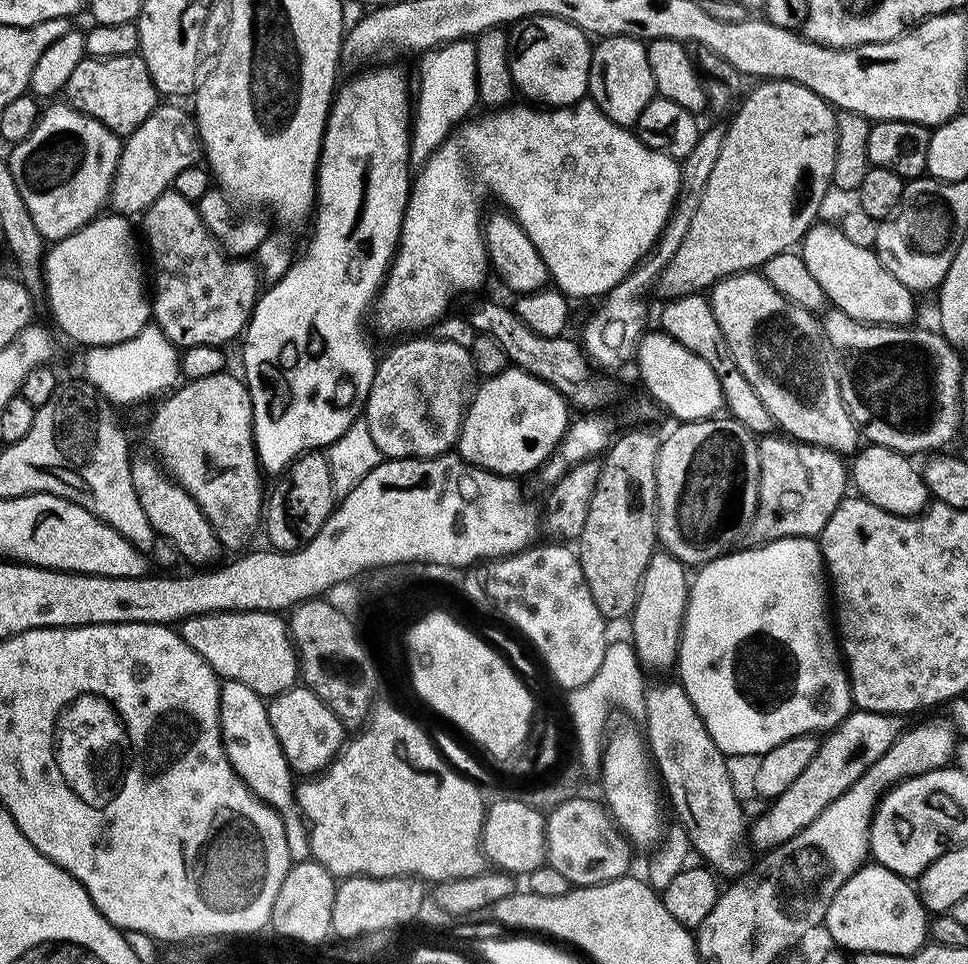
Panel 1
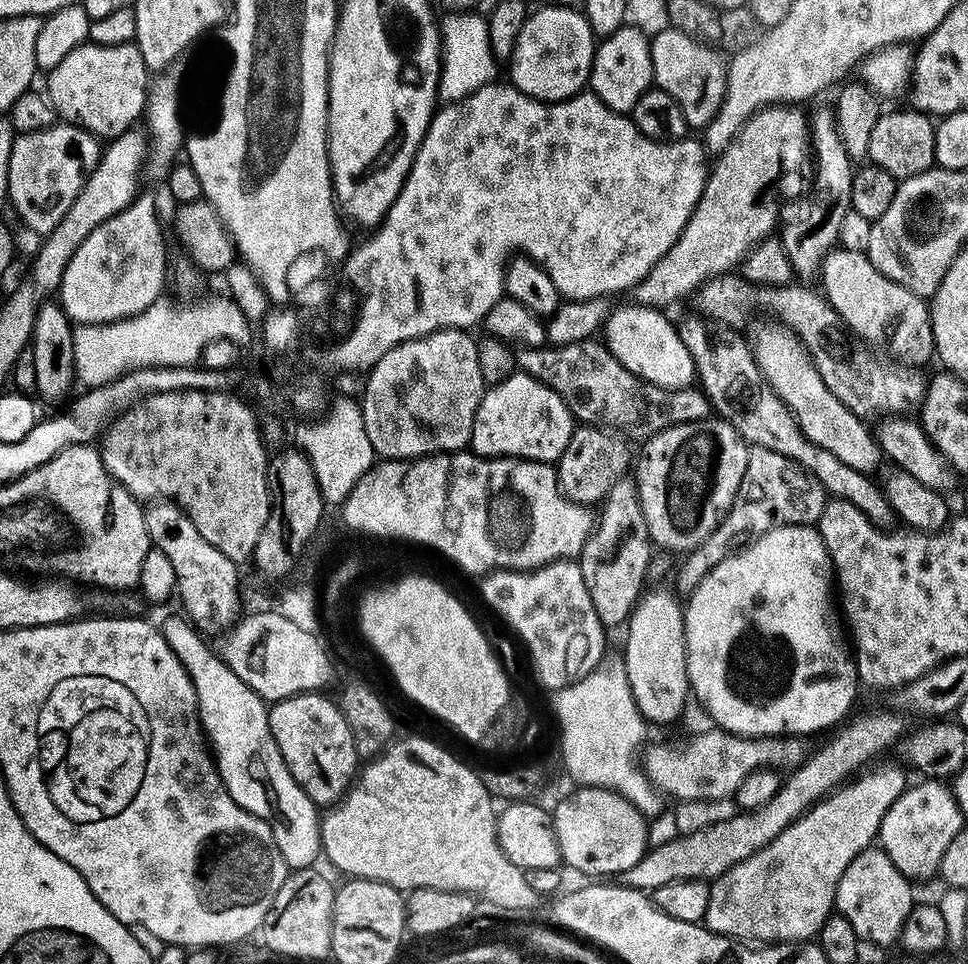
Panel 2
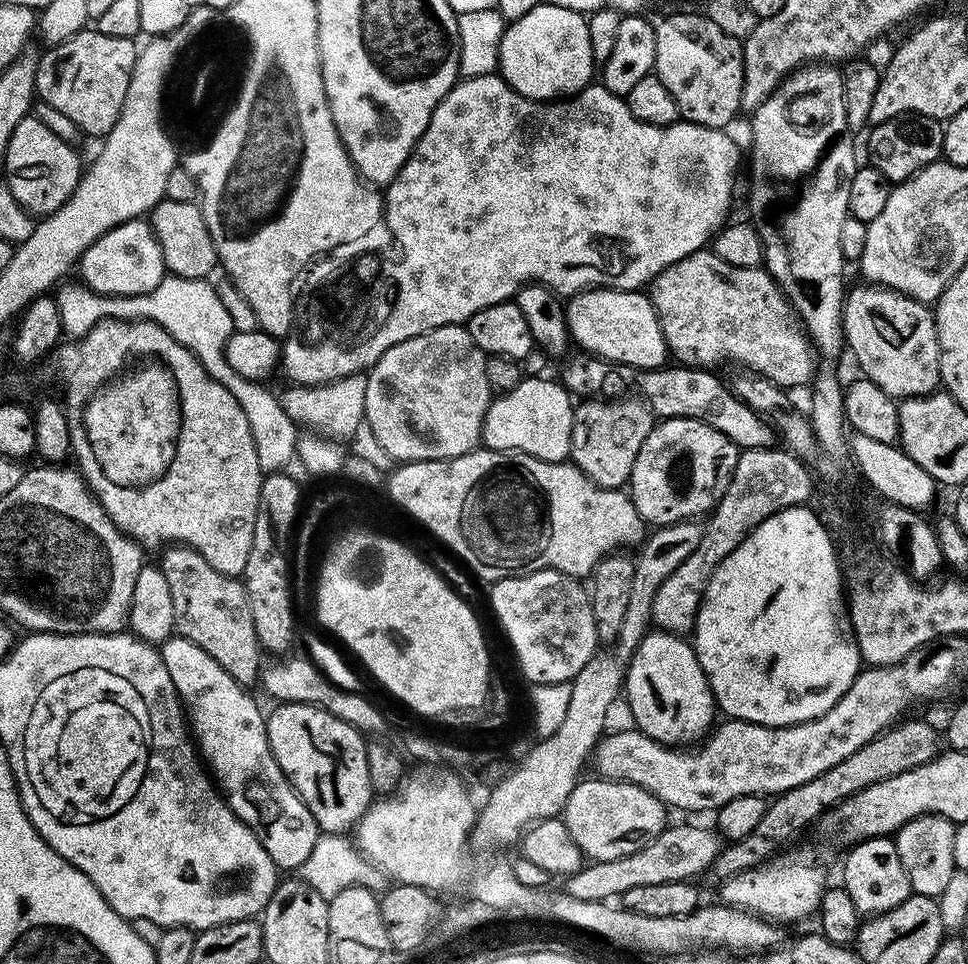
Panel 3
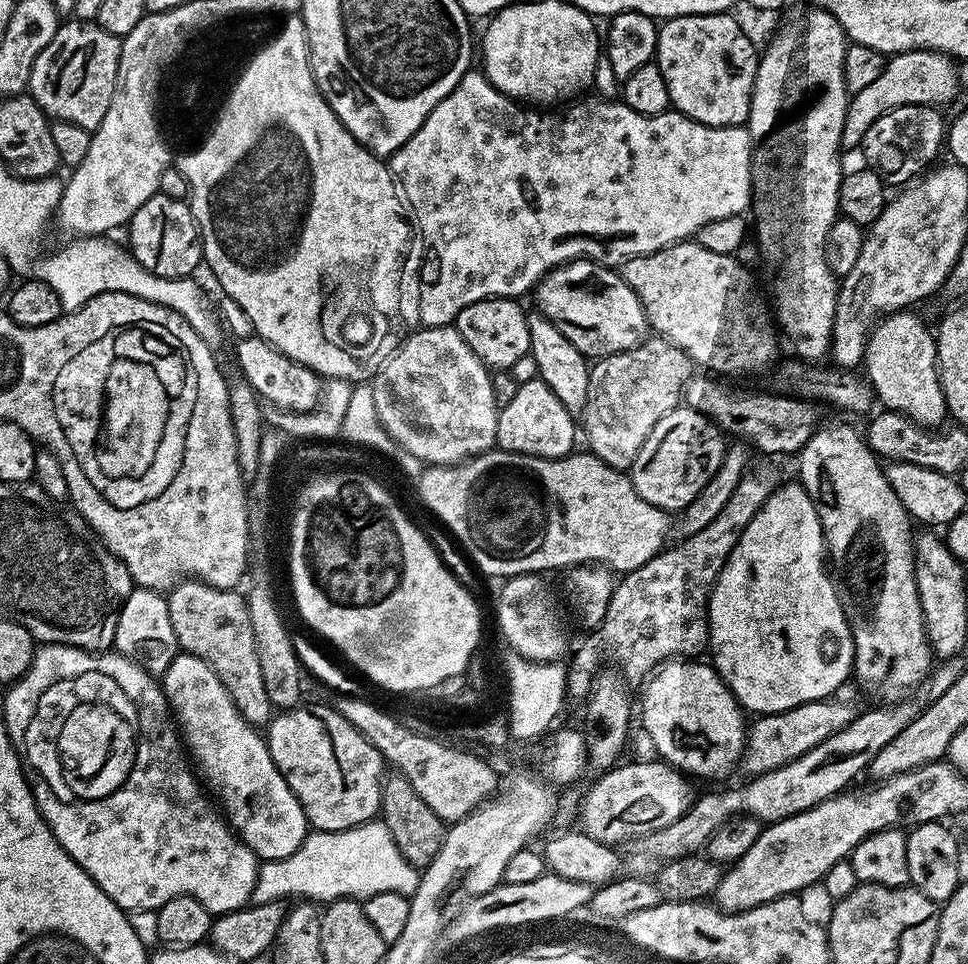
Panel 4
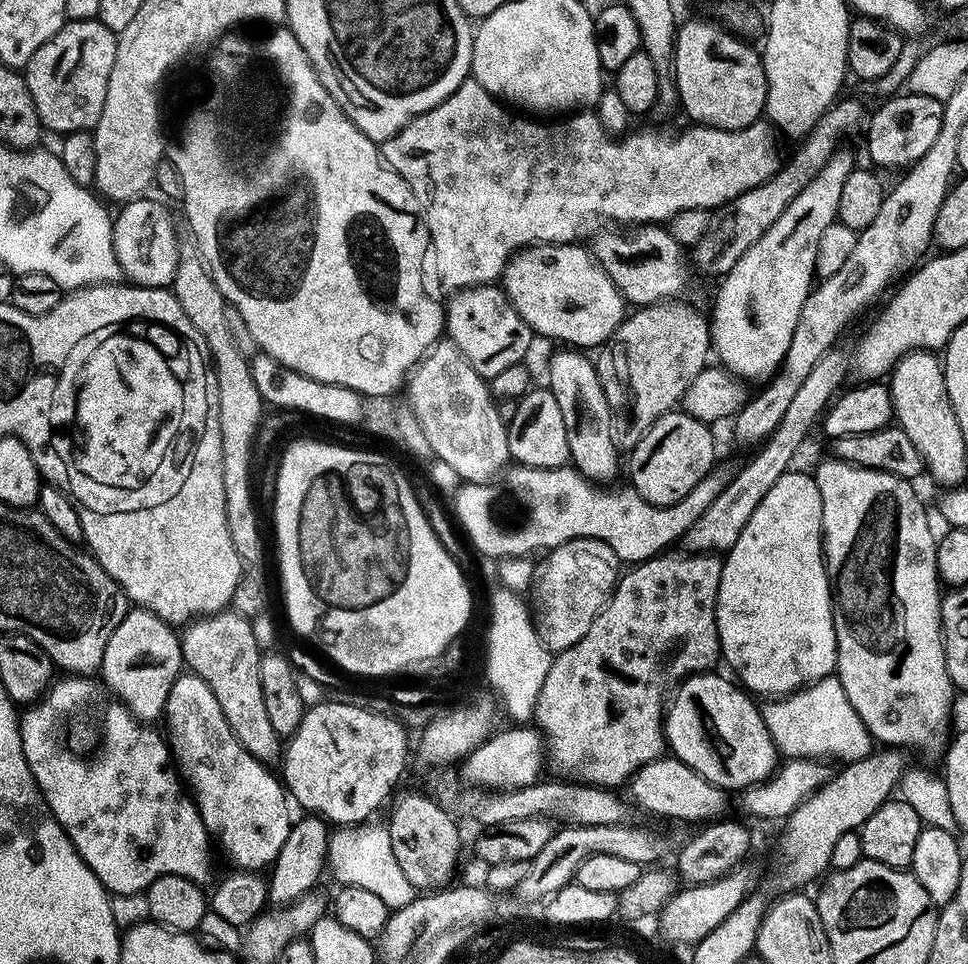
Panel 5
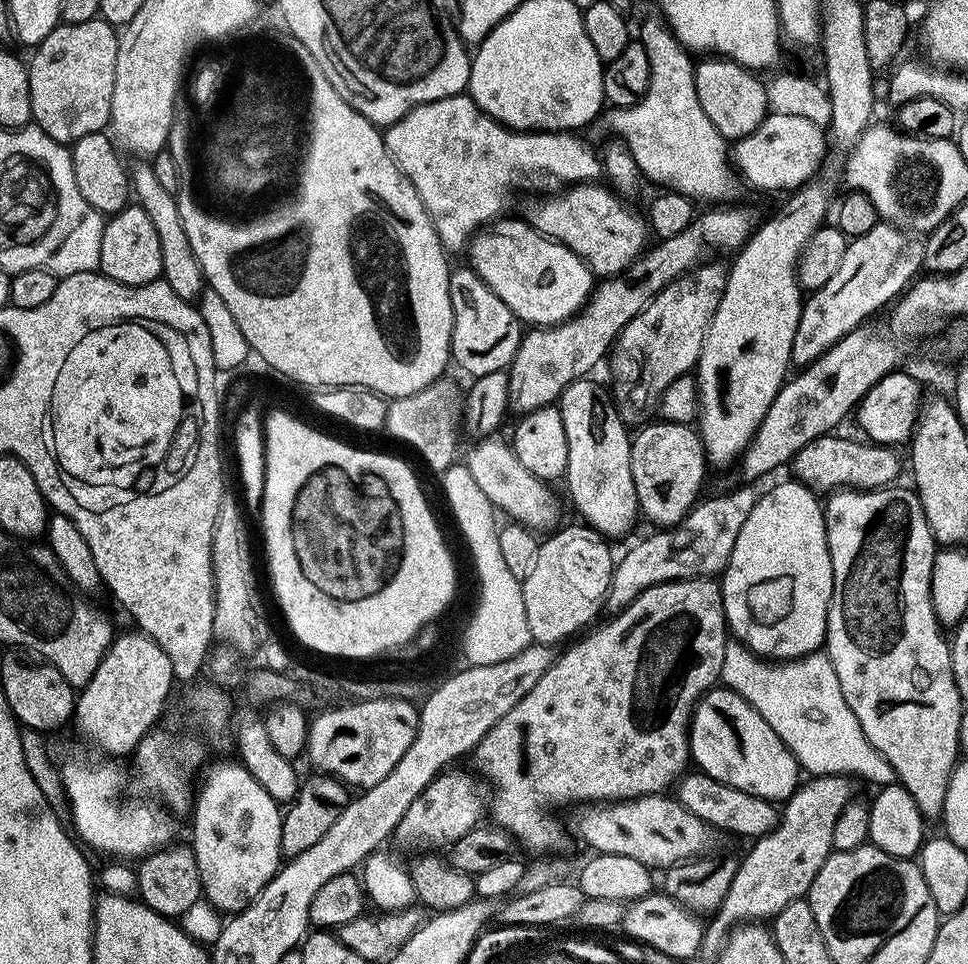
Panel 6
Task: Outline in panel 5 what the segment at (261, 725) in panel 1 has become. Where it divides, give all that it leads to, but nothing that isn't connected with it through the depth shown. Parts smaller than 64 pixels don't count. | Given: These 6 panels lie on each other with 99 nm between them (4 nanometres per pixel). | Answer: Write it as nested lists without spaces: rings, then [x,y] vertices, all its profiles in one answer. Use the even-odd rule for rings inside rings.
[[[182,674],[177,678],[174,686],[170,686],[170,698],[164,707],[162,720],[163,723],[168,723],[166,739],[175,767],[190,789],[209,835],[215,841],[217,838],[237,869],[258,872],[264,866],[269,867],[277,858],[292,825],[283,783],[277,775],[275,778],[271,773],[273,771],[269,765],[254,758],[254,754],[250,754],[244,749],[242,742],[234,738],[234,730],[230,730],[230,722],[226,722],[226,714],[222,714],[222,706],[218,706],[214,690],[210,690],[210,686],[202,682],[202,678],[191,674]]]

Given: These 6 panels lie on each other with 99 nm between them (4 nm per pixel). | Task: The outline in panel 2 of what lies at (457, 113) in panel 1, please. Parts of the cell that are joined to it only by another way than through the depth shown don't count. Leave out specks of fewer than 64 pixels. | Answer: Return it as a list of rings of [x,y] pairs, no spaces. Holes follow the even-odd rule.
[[[474,10],[451,11],[441,19],[441,65],[437,95],[445,103],[464,100],[474,90],[495,81],[498,61],[491,49],[487,19]]]

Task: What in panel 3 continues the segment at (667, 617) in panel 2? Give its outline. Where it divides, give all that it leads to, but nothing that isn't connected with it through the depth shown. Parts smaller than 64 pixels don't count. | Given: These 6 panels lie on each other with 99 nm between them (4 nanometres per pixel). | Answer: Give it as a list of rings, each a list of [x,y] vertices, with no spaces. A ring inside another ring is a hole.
[[[663,630],[649,631],[629,662],[623,691],[628,692],[631,723],[669,746],[692,746],[711,733],[718,716],[710,682],[696,657],[696,649],[683,635]]]

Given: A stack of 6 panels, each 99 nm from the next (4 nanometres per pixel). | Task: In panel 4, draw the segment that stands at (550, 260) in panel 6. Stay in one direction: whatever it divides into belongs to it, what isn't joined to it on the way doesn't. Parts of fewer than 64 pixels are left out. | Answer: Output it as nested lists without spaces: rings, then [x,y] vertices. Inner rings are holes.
[[[571,260],[568,264],[563,264],[562,266],[552,269],[552,271],[545,274],[540,280],[540,283],[536,285],[534,289],[534,297],[535,296],[536,304],[540,307],[537,308],[539,315],[544,316],[550,322],[554,322],[558,326],[558,330],[562,330],[562,334],[566,334],[566,338],[570,338],[570,342],[573,346],[586,358],[599,358],[602,356],[609,356],[615,352],[625,352],[631,348],[637,348],[650,332],[648,320],[644,316],[644,311],[642,310],[642,302],[638,302],[634,290],[630,290],[630,286],[624,280],[623,275],[621,275],[619,271],[613,270],[611,267],[595,264],[593,260]]]

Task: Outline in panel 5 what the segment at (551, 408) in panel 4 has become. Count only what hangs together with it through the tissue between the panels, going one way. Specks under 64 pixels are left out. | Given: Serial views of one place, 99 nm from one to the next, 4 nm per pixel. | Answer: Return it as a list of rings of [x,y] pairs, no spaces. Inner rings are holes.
[[[546,386],[533,387],[517,399],[514,418],[508,424],[508,455],[527,468],[562,468],[570,460],[570,442],[566,438],[566,421],[554,394]]]

